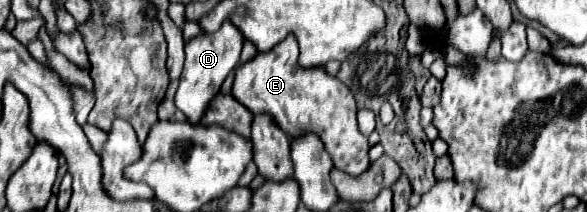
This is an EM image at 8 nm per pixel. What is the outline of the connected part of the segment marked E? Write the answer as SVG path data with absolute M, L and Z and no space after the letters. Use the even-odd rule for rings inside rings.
M287 36L269 52L259 52L253 60L237 66L233 96L251 112L267 112L289 136L315 132L325 144L335 168L349 174L361 174L369 166L369 144L357 128L355 98L345 84L327 74L323 66L303 68L297 62L299 46L295 36Z

